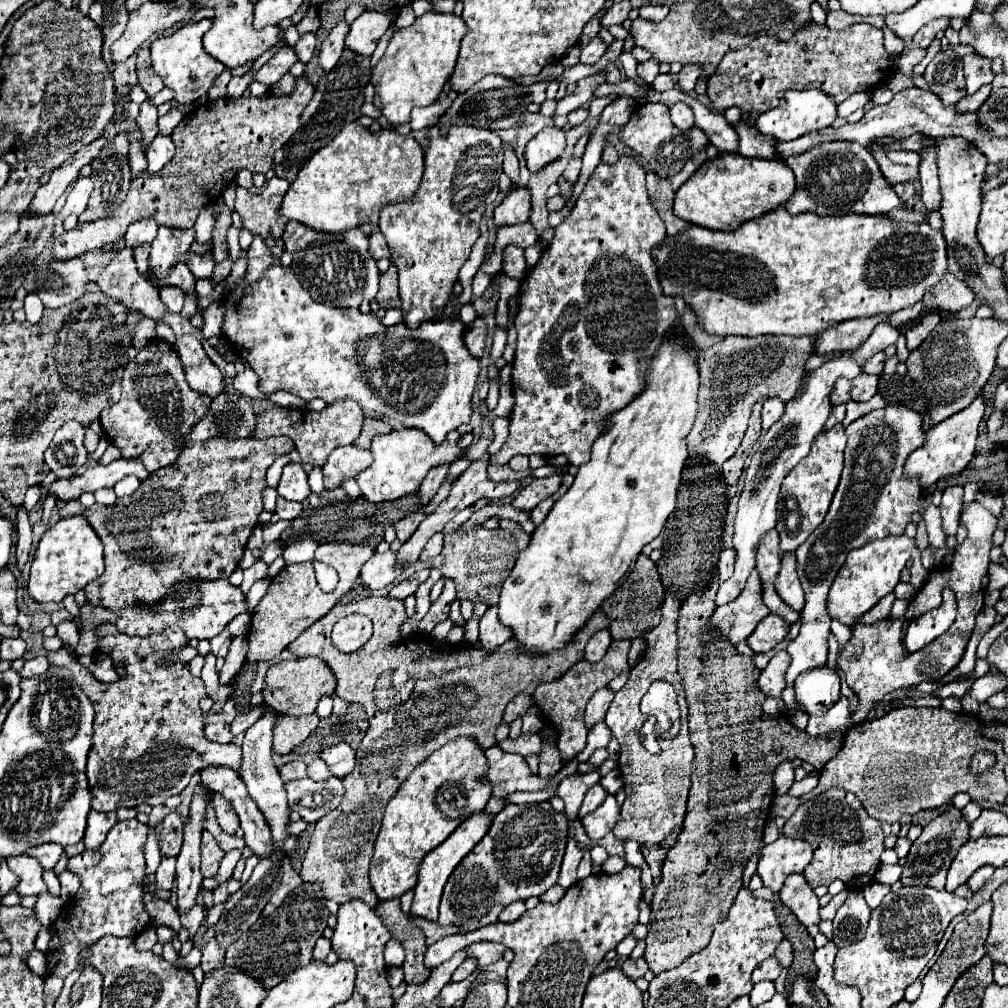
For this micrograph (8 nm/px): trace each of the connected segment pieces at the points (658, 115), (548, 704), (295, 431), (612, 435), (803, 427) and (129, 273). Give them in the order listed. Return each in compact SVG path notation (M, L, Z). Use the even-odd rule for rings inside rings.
M647 103L647 105L637 107L633 111L631 119L621 127L619 139L629 149L633 149L643 159L643 163L649 165L663 179L669 179L675 173L679 173L683 169L685 161L689 161L701 147L705 147L709 143L707 135L697 127L693 127L691 131L675 129L671 115L669 115L669 107L663 103Z
M613 641L607 655L599 663L587 663L579 661L573 665L561 679L553 683L541 683L537 691L533 693L533 701L539 705L543 719L557 731L559 735L559 751L563 761L571 761L575 755L579 755L585 749L587 741L587 727L583 723L585 715L585 705L593 697L593 693L601 687L605 687L613 677L625 673L629 669L627 665L627 653L629 653L631 641Z
M351 399L329 403L319 413L309 411L309 409L289 409L289 407L275 405L275 407L265 409L265 411L259 413L257 423L255 423L253 439L267 439L271 435L273 437L275 435L285 435L285 437L295 441L295 447L297 447L303 463L321 467L335 447L351 445L359 437L363 421L365 421L363 409L355 401L351 401Z
M665 341L653 357L645 391L635 397L627 409L617 411L609 419L611 427L593 443L589 463L579 467L569 491L533 531L531 543L519 553L513 571L503 583L497 603L499 621L513 629L519 653L547 655L563 649L573 635L583 629L601 603L615 593L623 577L635 567L643 545L651 543L663 531L665 521L677 507L677 487L687 459L687 435L697 413L697 389L699 371L695 351Z
M881 323L875 327L875 331L871 333L871 337L855 351L843 351L839 357L827 361L825 365L821 365L819 369L815 369L803 383L801 395L797 395L795 399L787 401L785 407L785 415L781 417L779 423L775 423L765 437L759 441L755 453L751 455L751 465L747 469L745 475L745 485L739 497L739 513L735 519L735 535L733 535L733 545L737 551L737 563L735 563L735 573L731 579L727 579L725 583L721 583L719 591L717 591L717 605L727 605L729 601L733 601L741 591L743 585L749 577L749 573L755 567L755 549L759 539L775 527L777 521L777 499L779 499L779 491L781 491L781 483L787 477L787 473L791 473L791 469L803 459L807 457L815 437L823 431L823 425L831 413L831 403L829 403L829 395L833 391L833 385L839 377L845 379L855 379L861 373L863 363L879 353L885 351L889 345L895 345L899 339L899 329L889 325L889 323Z
M125 247L125 249L121 249L119 253L115 253L113 259L101 269L99 279L97 279L97 285L99 285L99 289L101 289L105 295L109 295L109 297L121 301L129 311L139 311L139 313L143 313L145 317L149 317L149 319L153 319L153 321L161 321L161 319L169 313L167 307L163 305L163 301L159 299L159 287L155 287L147 277L143 277L143 275L135 269L133 249L127 249L127 247Z

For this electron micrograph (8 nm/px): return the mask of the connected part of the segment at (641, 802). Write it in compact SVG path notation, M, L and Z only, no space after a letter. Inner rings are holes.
M673 589L665 595L661 607L661 623L645 635L647 651L639 665L635 665L629 673L629 679L621 691L615 693L615 699L607 711L605 723L613 731L613 737L621 745L619 753L619 771L625 789L625 803L621 807L619 821L613 827L613 833L621 841L637 841L637 843L663 843L669 833L675 831L687 813L687 795L691 787L691 763L693 763L693 745L689 741L687 731L687 701L681 685L681 677L677 673L677 619L679 619L681 601ZM653 681L669 681L677 687L679 707L681 707L681 733L675 739L659 739L663 753L651 755L639 739L639 731L645 723L645 715L639 711L639 703L647 693Z

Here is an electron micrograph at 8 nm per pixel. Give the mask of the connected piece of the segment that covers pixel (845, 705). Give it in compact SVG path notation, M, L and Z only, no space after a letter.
M841 697L825 715L821 717L809 717L809 725L807 731L811 735L823 735L829 731L841 731L845 733L853 721L851 721L851 709L849 709L849 701L845 697Z

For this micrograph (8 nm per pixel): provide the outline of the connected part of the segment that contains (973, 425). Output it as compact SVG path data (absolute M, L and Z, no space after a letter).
M977 397L969 407L965 407L963 411L951 415L949 419L941 421L933 429L929 429L927 431L927 443L923 447L919 447L915 453L911 453L907 459L907 467L905 467L907 475L909 477L919 475L921 487L927 489L929 485L937 483L943 477L961 473L975 455L975 441L979 435L979 423L985 417L985 407L987 407L985 399Z

